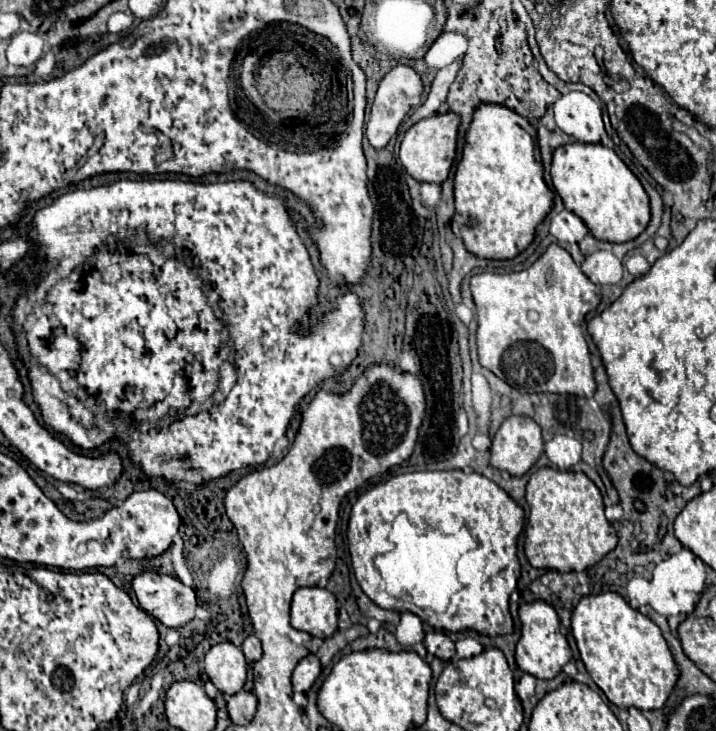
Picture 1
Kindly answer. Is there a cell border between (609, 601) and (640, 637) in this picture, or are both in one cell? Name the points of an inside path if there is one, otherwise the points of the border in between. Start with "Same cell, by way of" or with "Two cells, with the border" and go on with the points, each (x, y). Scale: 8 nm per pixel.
Same cell, by way of (626, 615), (626, 631)

